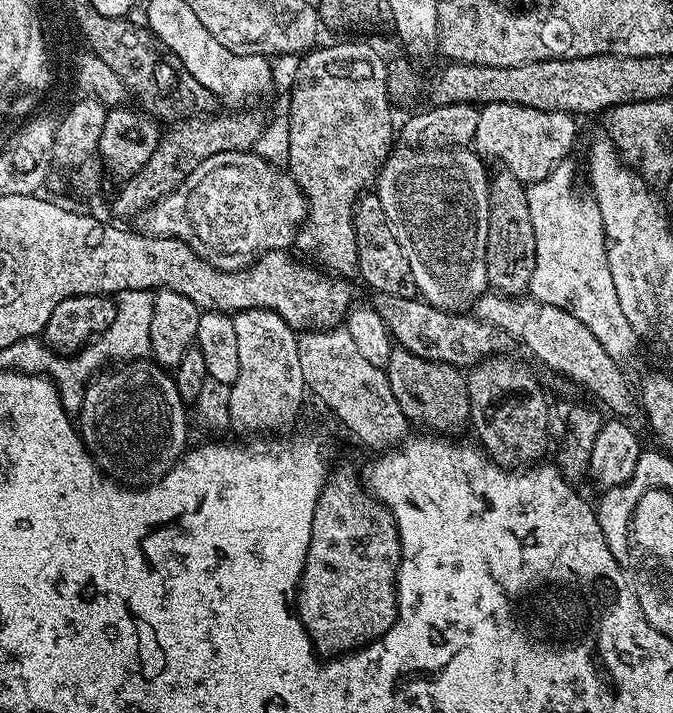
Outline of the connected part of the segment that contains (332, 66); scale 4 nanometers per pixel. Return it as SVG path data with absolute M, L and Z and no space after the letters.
M342 42L334 46L315 47L306 52L294 74L290 106L286 115L290 124L290 150L287 171L297 181L308 201L308 214L295 240L315 265L325 271L351 277L359 269L357 234L353 226L353 210L360 193L367 191L379 176L385 158L396 138L396 122L387 94L387 59L366 42Z

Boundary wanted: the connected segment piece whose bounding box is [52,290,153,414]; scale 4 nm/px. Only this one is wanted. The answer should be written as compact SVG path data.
M126 290L115 297L116 313L114 314L114 323L116 328L111 328L112 332L106 329L108 340L100 344L100 348L93 348L84 356L84 360L78 356L80 364L76 362L76 372L64 372L64 364L52 364L52 368L60 368L60 376L64 376L64 392L68 392L68 397L64 401L64 409L69 414L79 413L80 399L76 397L76 392L84 392L88 386L90 377L99 373L107 360L116 360L112 362L131 362L134 360L143 360L152 351L150 346L150 318L152 317L152 297L151 291L139 292L138 290Z

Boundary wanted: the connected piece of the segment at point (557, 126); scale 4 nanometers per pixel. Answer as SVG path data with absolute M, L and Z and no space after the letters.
M486 104L479 109L477 134L474 148L481 157L489 161L497 160L503 171L514 174L514 178L523 180L525 185L531 185L546 178L563 160L569 159L568 151L576 140L577 117L571 112L558 110L538 110L521 104Z

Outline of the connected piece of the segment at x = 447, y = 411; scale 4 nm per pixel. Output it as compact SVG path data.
M393 347L386 367L390 388L394 392L394 398L398 398L398 406L402 406L402 414L413 425L421 424L421 429L432 434L456 434L463 428L469 427L470 398L468 397L468 378L461 369L453 364L444 364L440 360L427 360L418 354L414 354L406 348Z

